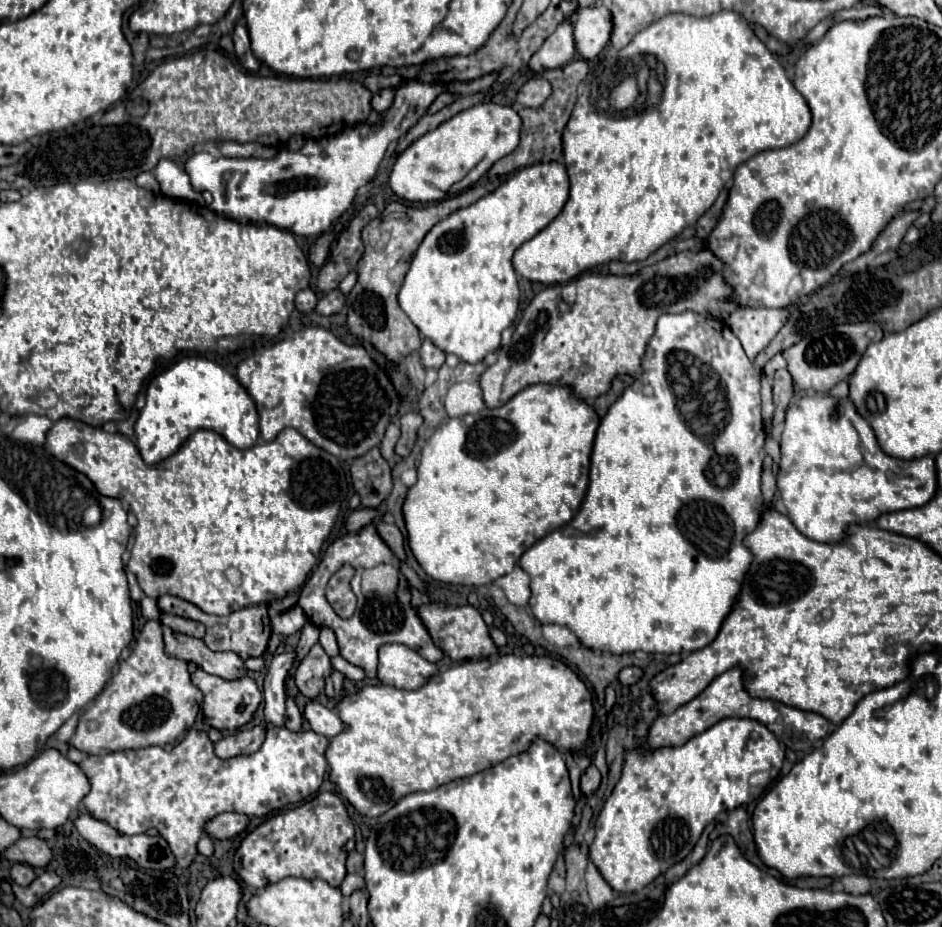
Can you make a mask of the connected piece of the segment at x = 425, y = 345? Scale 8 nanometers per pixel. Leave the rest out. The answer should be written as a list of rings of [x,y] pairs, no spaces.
[[[424,340],[422,342],[422,348],[420,348],[420,362],[424,364],[424,368],[440,368],[444,364],[444,352],[434,346],[430,340]]]

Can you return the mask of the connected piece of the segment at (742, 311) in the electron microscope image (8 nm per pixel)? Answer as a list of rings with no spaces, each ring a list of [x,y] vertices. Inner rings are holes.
[[[736,308],[728,318],[728,326],[732,328],[732,332],[736,330],[734,334],[740,338],[746,354],[754,360],[758,352],[762,352],[780,332],[790,314],[792,308]]]

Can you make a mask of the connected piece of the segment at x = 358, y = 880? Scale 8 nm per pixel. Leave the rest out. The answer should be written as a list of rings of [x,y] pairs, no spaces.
[[[348,874],[348,876],[344,878],[342,886],[340,886],[340,892],[342,892],[344,896],[350,896],[354,890],[360,890],[360,888],[364,888],[364,878],[362,878],[360,874]]]

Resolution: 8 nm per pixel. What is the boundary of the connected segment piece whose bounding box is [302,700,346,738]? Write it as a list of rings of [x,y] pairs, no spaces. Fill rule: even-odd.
[[[312,700],[306,704],[302,716],[306,718],[306,722],[310,724],[310,728],[318,734],[326,734],[328,738],[340,734],[346,726],[344,722],[338,718],[338,714],[326,706],[322,706],[320,702]]]

